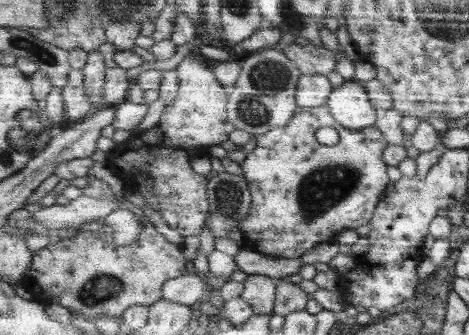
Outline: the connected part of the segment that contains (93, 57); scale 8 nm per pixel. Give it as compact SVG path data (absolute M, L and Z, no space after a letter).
M99 50L90 52L88 64L83 68L85 74L86 96L92 100L92 113L100 112L110 106L106 101L106 78L108 72L106 58Z

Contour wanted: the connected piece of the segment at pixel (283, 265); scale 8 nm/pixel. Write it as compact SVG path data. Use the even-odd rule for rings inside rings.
M248 246L239 252L236 260L240 269L248 275L263 275L270 279L284 279L298 273L304 266L300 259L265 256Z

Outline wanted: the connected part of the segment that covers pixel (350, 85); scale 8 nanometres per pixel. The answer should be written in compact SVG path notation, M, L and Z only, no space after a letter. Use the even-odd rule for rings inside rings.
M348 80L333 87L325 105L344 128L362 130L376 122L376 110L368 102L368 97L360 82Z

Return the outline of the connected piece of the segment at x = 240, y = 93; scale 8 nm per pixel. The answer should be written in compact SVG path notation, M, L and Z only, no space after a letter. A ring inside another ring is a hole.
M279 47L261 49L247 54L240 80L235 84L229 98L229 116L238 129L251 135L261 135L272 128L287 125L294 116L296 89L300 70Z

